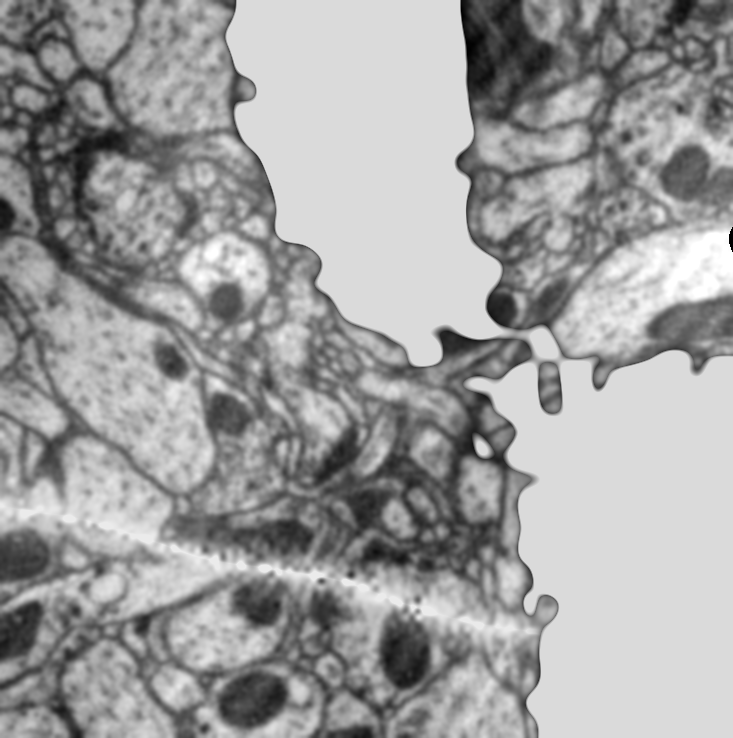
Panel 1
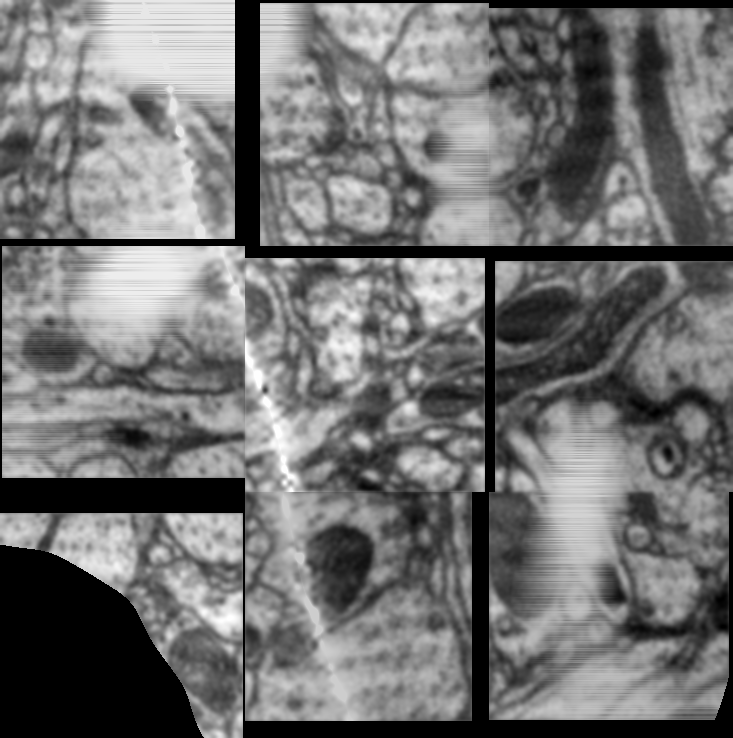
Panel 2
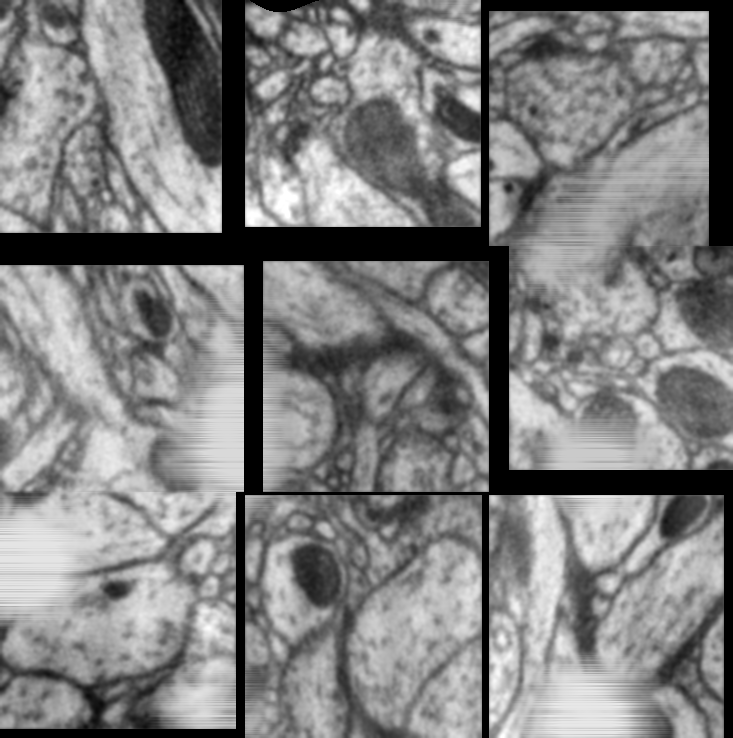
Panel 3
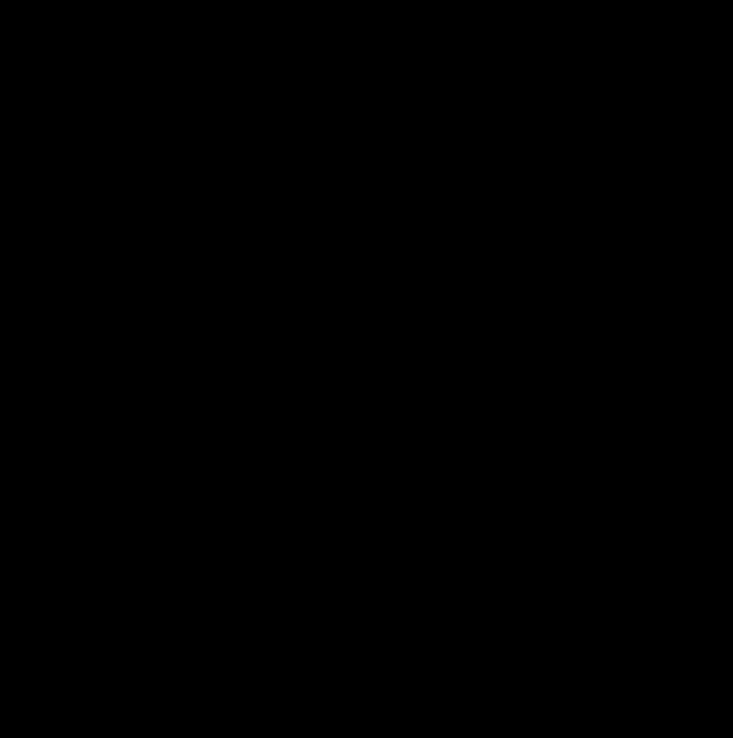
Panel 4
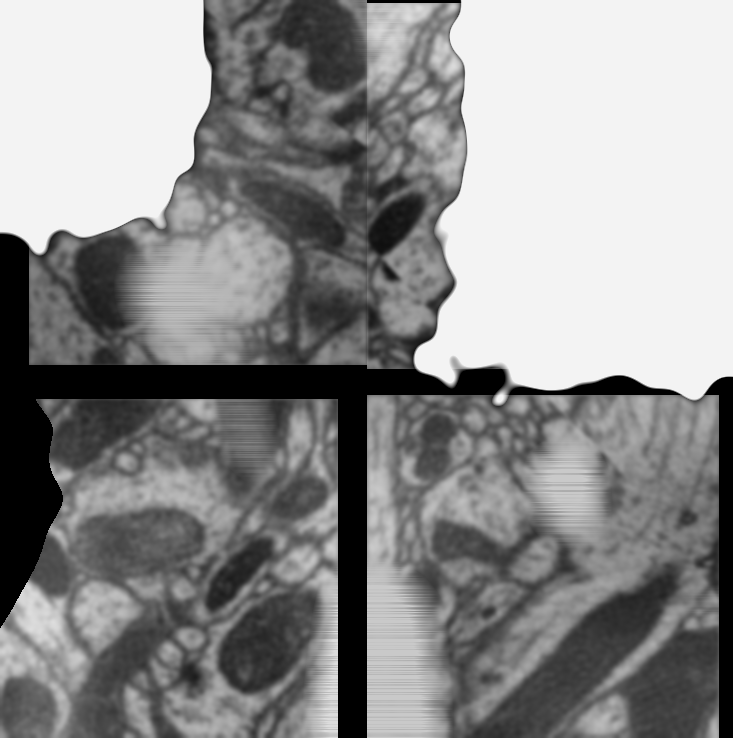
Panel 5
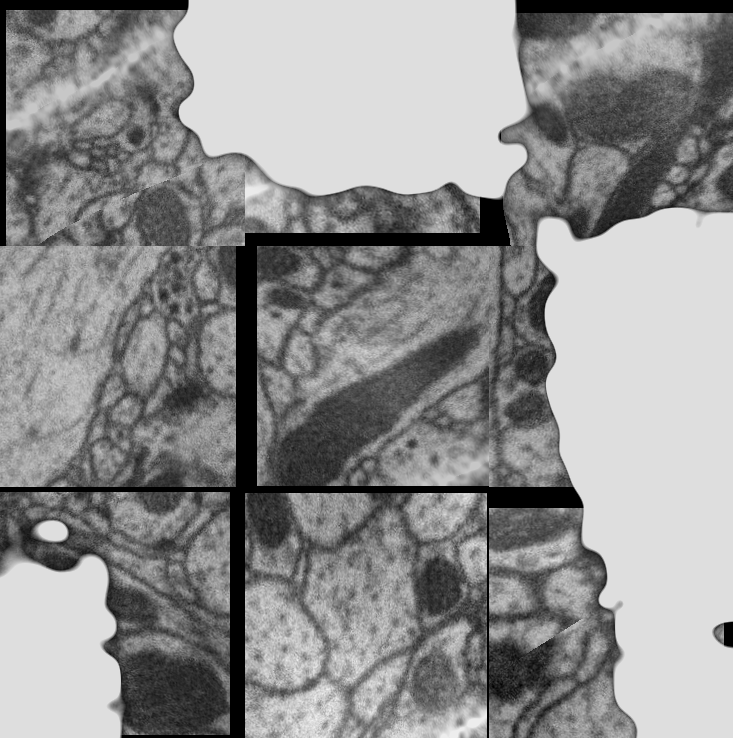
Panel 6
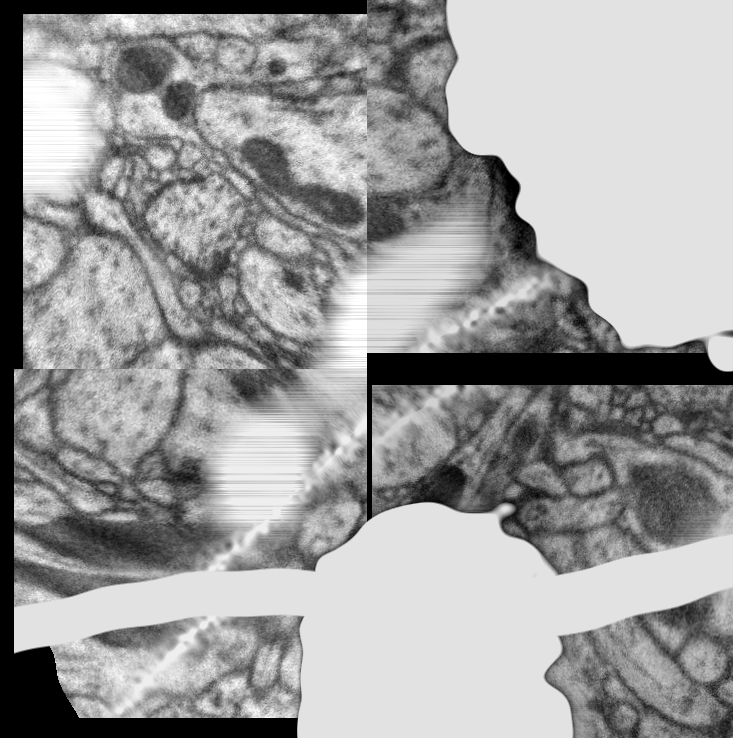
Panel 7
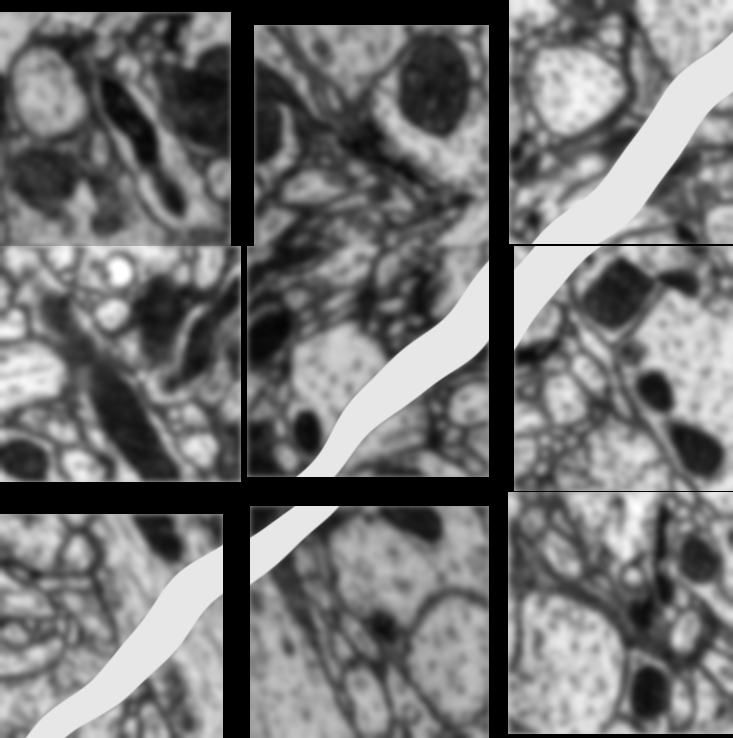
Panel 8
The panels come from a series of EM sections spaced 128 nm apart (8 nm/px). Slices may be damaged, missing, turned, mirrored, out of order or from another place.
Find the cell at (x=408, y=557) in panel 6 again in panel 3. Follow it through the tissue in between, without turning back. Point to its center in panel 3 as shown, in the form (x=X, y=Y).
(x=97, y=626)

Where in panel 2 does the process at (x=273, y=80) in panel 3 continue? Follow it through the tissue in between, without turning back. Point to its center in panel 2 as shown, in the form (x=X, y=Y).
(x=695, y=424)

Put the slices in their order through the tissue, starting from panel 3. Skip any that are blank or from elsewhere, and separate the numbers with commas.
3, 1, 7, 2, 8, 5, 6

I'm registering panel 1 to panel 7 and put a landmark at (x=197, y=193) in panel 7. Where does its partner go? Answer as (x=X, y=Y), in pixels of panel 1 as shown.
(x=103, y=228)

